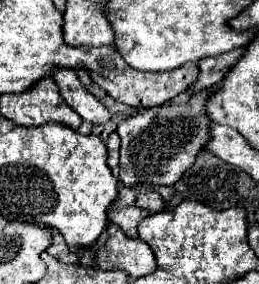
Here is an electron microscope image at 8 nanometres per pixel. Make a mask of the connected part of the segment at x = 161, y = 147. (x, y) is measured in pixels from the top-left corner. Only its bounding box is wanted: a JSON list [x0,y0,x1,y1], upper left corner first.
[117,89,213,187]

